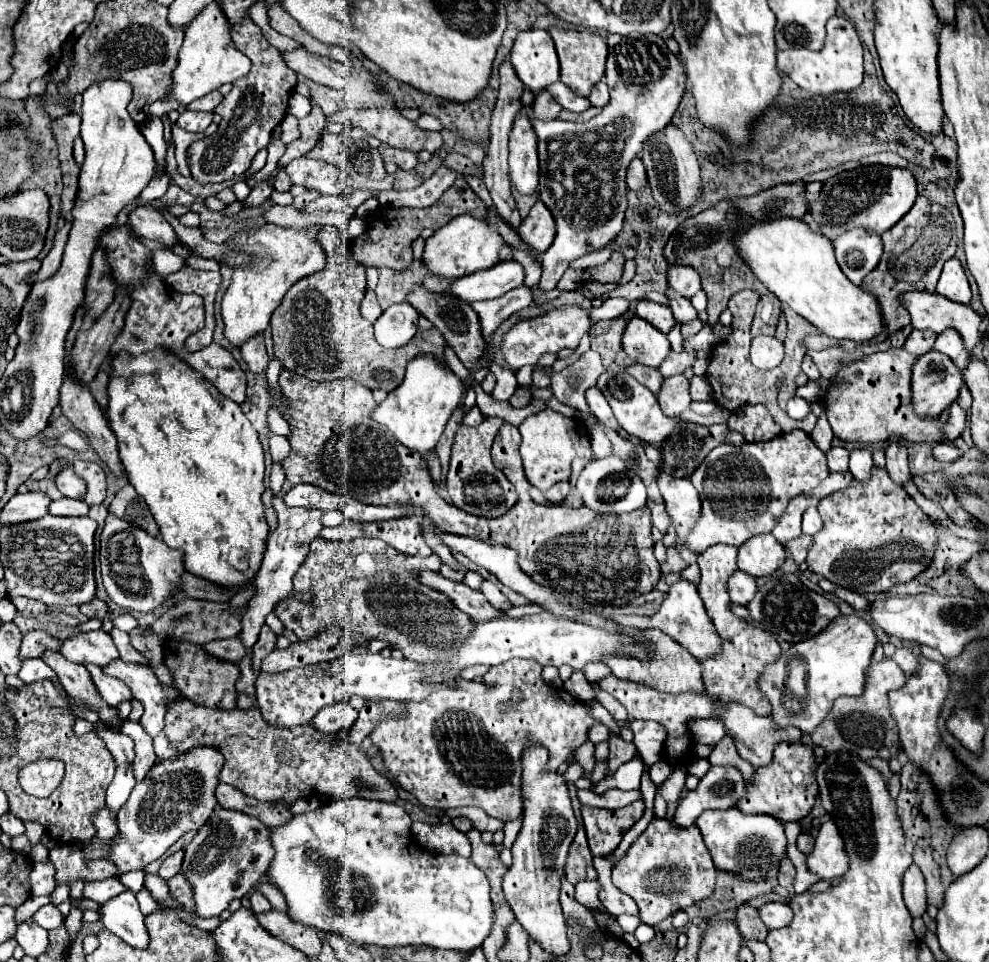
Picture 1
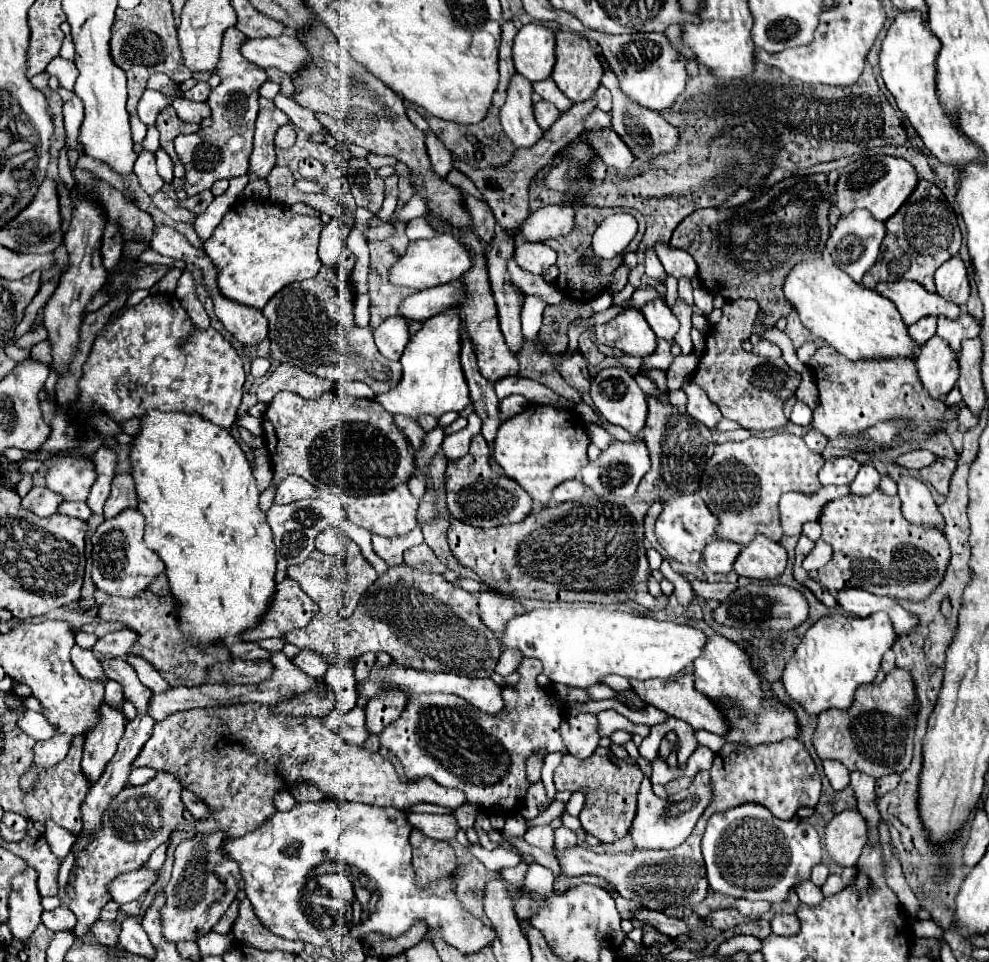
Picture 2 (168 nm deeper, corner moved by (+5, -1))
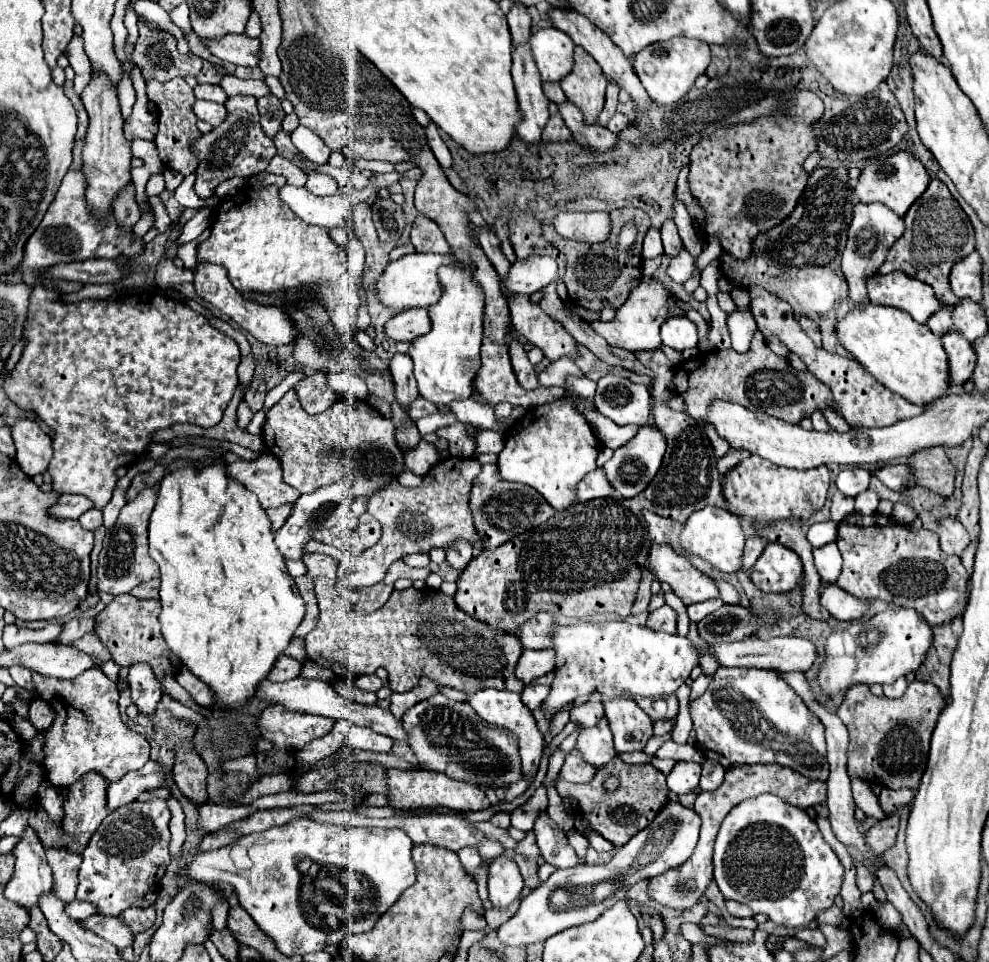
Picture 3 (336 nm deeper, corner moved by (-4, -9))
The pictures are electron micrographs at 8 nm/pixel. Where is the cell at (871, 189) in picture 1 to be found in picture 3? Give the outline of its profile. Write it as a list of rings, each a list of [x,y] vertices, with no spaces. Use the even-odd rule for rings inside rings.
[[[897,152],[885,160],[865,166],[855,186],[855,194],[861,202],[881,202],[891,210],[895,210],[899,216],[903,216],[909,210],[909,206],[927,190],[927,186],[929,186],[929,174],[925,166],[913,154]]]

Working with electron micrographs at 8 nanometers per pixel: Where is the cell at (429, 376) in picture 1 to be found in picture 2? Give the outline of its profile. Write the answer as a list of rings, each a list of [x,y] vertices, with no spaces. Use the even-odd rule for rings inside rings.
[[[444,310],[442,314],[428,318],[412,340],[408,342],[400,364],[402,364],[402,380],[396,388],[386,394],[376,396],[376,402],[390,414],[402,414],[412,420],[420,420],[420,416],[440,418],[448,410],[464,410],[470,404],[468,386],[460,368],[460,334],[462,320],[460,310]]]

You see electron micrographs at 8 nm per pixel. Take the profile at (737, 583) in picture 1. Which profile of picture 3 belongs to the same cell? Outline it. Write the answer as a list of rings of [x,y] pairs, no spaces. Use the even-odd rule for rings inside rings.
[[[669,544],[651,546],[649,570],[659,582],[667,582],[685,604],[719,598],[719,590],[715,590],[713,580],[693,568],[693,564],[689,564],[689,560]]]

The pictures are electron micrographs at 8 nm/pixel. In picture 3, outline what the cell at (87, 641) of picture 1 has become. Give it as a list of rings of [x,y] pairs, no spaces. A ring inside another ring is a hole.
[[[139,662],[129,668],[127,678],[129,678],[129,690],[133,696],[133,704],[147,716],[153,716],[155,706],[161,700],[161,686],[151,666],[147,666],[145,662]]]

